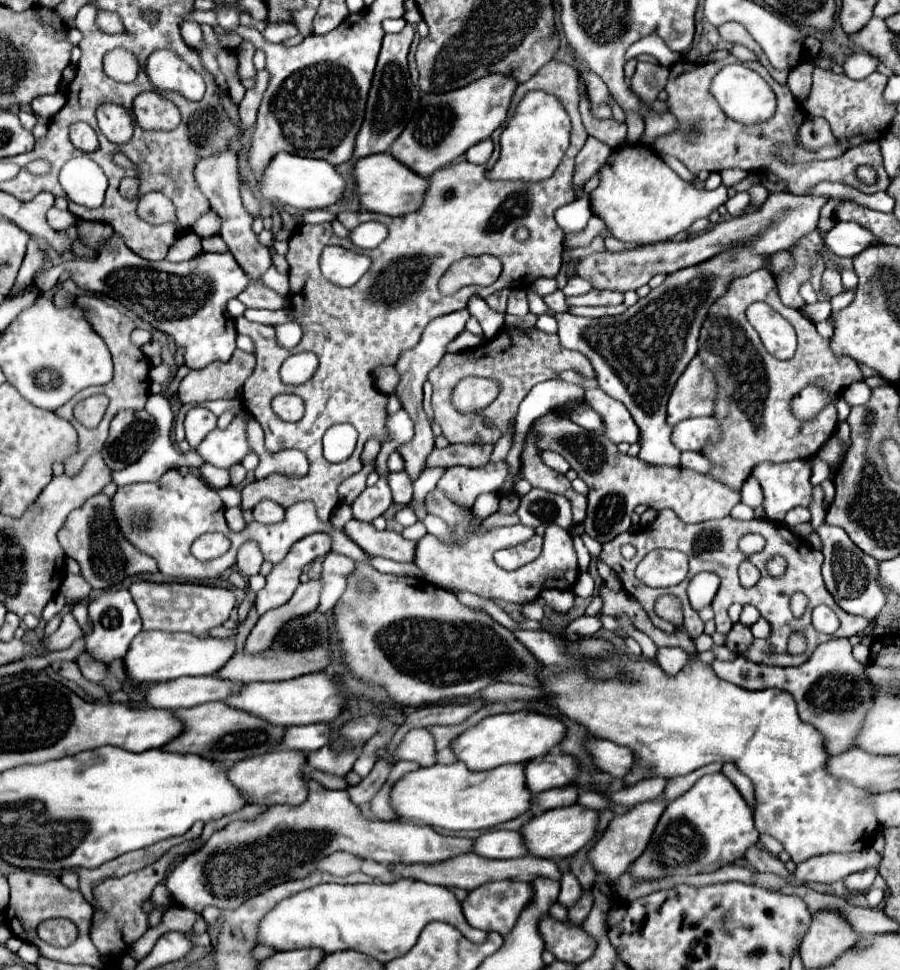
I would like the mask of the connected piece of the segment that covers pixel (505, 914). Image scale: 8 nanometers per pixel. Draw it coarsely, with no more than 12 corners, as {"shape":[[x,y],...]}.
{"shape":[[516,881],[486,883],[462,901],[466,921],[506,935],[532,899]]}

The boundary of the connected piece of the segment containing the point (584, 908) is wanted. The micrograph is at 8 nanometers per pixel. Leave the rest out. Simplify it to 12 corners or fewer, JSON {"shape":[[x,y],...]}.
{"shape":[[592,889],[582,891],[576,905],[568,909],[573,923],[582,923],[593,905]]}

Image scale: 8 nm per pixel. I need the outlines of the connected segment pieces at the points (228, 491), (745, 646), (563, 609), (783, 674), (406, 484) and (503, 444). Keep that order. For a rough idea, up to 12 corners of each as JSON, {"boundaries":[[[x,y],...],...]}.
{"boundaries":[[[231,485],[218,490],[225,508],[241,504],[241,494]],[[734,623],[726,647],[736,655],[750,649],[750,627]],[[548,589],[546,605],[566,615],[574,607],[574,591]],[[848,639],[800,667],[714,661],[742,689],[792,693],[830,755],[854,747],[874,703]],[[404,471],[390,473],[394,503],[412,501],[412,481]],[[506,433],[497,441],[490,462],[507,457],[511,448],[511,434]]]}

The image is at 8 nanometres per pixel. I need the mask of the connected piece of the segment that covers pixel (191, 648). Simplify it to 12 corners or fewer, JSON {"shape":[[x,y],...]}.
{"shape":[[140,631],[124,657],[138,683],[216,675],[236,635]]}

